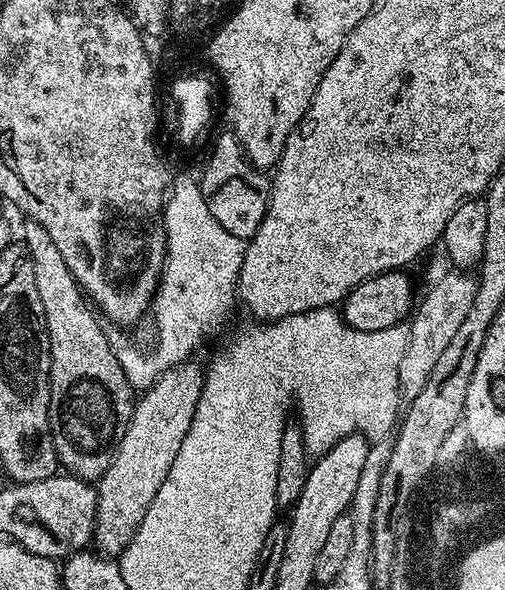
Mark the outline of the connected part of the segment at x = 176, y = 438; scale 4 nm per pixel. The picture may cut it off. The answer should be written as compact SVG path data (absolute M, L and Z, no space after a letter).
M193 363L175 364L172 368L164 369L153 381L153 385L144 389L134 403L127 434L123 434L123 442L119 442L111 466L107 466L107 470L96 485L97 517L92 543L102 556L117 558L125 551L139 522L143 522L143 514L147 514L147 506L151 506L155 494L159 494L159 486L163 486L163 478L167 478L167 470L171 470L171 462L175 462L175 454L179 454L179 446L183 446L183 438L187 438L187 430L191 430L191 422L195 418L197 403L205 385L206 373L204 367L200 368Z

